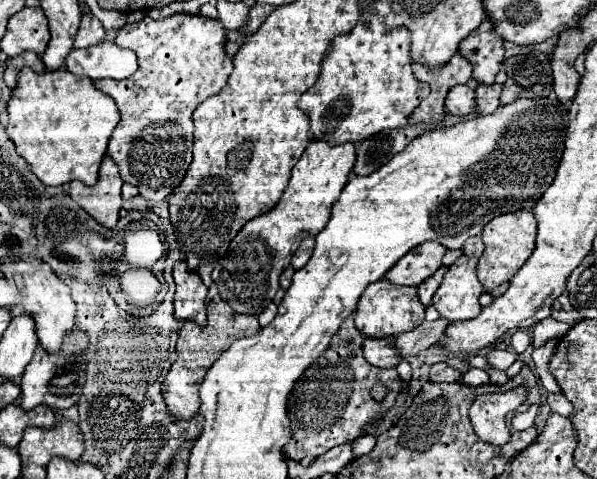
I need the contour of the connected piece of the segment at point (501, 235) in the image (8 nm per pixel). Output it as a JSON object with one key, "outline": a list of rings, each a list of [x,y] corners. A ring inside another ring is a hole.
{"outline":[[[519,209],[519,211],[511,211],[511,213],[505,213],[505,215],[493,217],[483,227],[483,233],[481,235],[483,235],[485,251],[479,257],[477,275],[479,275],[479,281],[483,283],[485,289],[495,289],[497,285],[501,285],[505,281],[511,281],[511,277],[515,275],[515,271],[531,255],[531,251],[535,247],[537,221],[535,221],[535,217],[533,217],[533,213],[529,209]]]}

